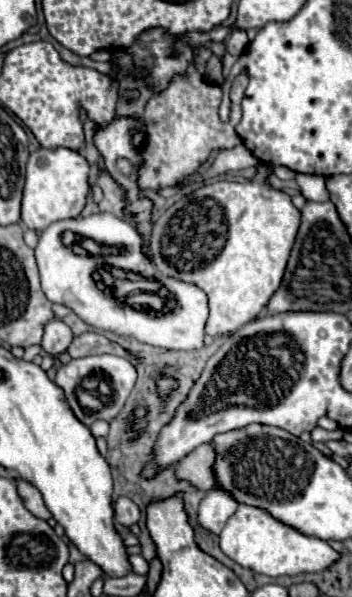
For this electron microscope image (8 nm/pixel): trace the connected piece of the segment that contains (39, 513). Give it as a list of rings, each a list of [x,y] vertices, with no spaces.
[[[18,479],[18,481],[16,481],[16,489],[18,489],[18,495],[22,497],[26,509],[28,509],[34,517],[40,517],[40,519],[50,519],[50,517],[52,517],[50,511],[46,509],[46,505],[44,505],[44,501],[42,501],[40,491],[38,491],[34,485]]]

